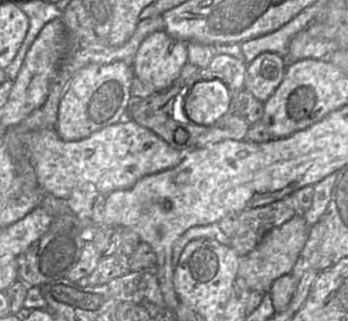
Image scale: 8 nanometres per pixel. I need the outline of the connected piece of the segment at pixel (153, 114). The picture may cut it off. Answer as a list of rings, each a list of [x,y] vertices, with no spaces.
[[[209,69],[201,70],[191,79],[179,81],[177,79],[173,85],[164,92],[157,92],[147,98],[133,100],[128,116],[139,125],[151,130],[172,148],[181,152],[187,152],[196,147],[196,141],[199,135],[207,131],[209,126],[198,125],[192,122],[186,115],[184,110],[184,101],[193,85],[200,80],[214,79],[214,75]]]

